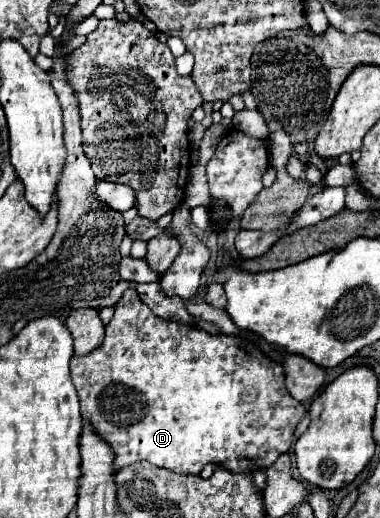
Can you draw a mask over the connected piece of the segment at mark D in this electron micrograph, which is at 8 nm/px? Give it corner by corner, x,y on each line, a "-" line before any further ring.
133,286
125,290
121,300
115,304
115,314
111,322
105,326
105,338
99,348
89,352
87,356
73,356
71,358
71,378
77,388
79,400
81,400
81,416
83,420
93,428
93,432
103,438
113,454
113,470
121,470
129,464
147,460
155,466
173,470
173,472
183,472
183,474
199,474
205,464
219,464
231,472
255,472
261,468
271,466
279,454
287,452
291,448
291,436
295,426
301,422
301,418
307,414
307,408
297,402
285,388
285,372
283,366
275,360
271,360
267,354
263,354
257,344
249,338
239,338
239,336
225,336
225,334
207,334
205,330
199,330
195,326
183,326
167,320
159,320
141,300
139,294
135,292

